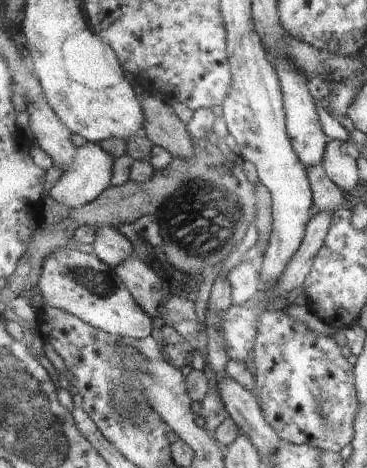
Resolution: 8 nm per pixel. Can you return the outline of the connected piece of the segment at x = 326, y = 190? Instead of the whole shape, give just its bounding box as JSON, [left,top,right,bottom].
[309,163,347,213]

